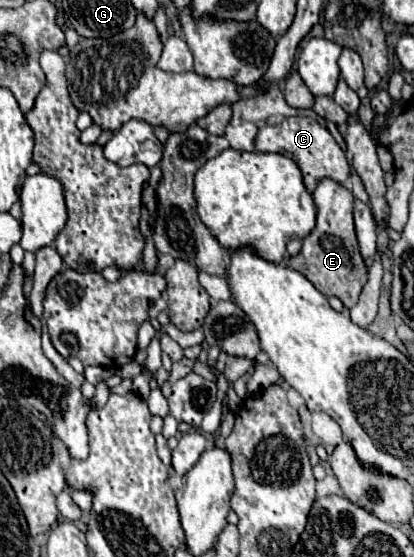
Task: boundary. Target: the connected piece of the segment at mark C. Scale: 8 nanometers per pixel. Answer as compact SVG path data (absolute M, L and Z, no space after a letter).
M289 117L289 119L283 119L279 125L261 125L257 139L255 139L255 151L257 153L281 153L293 159L303 173L303 181L309 193L315 191L317 183L323 177L329 177L337 181L339 185L345 185L351 173L351 167L347 163L343 149L335 143L335 139L325 127L321 127L315 119L309 119L309 117Z

